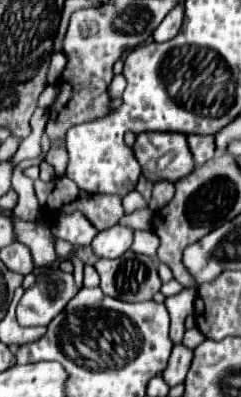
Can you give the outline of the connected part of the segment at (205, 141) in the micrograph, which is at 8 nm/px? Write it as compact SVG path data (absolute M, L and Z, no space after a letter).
M190 134L188 136L188 144L190 150L194 154L196 164L204 164L206 160L216 156L216 144L214 144L214 136L202 136L202 134Z

